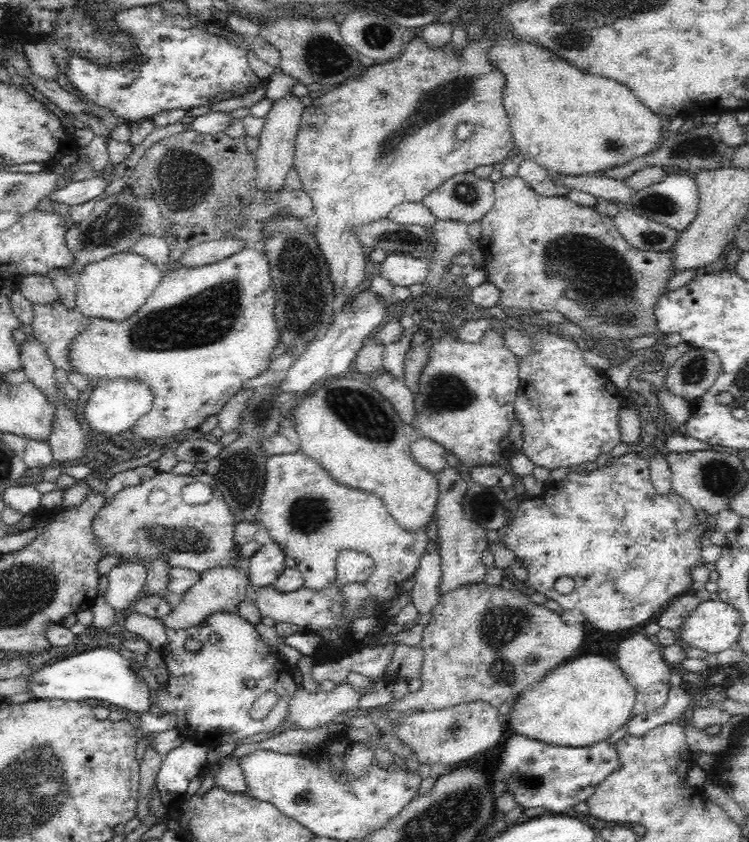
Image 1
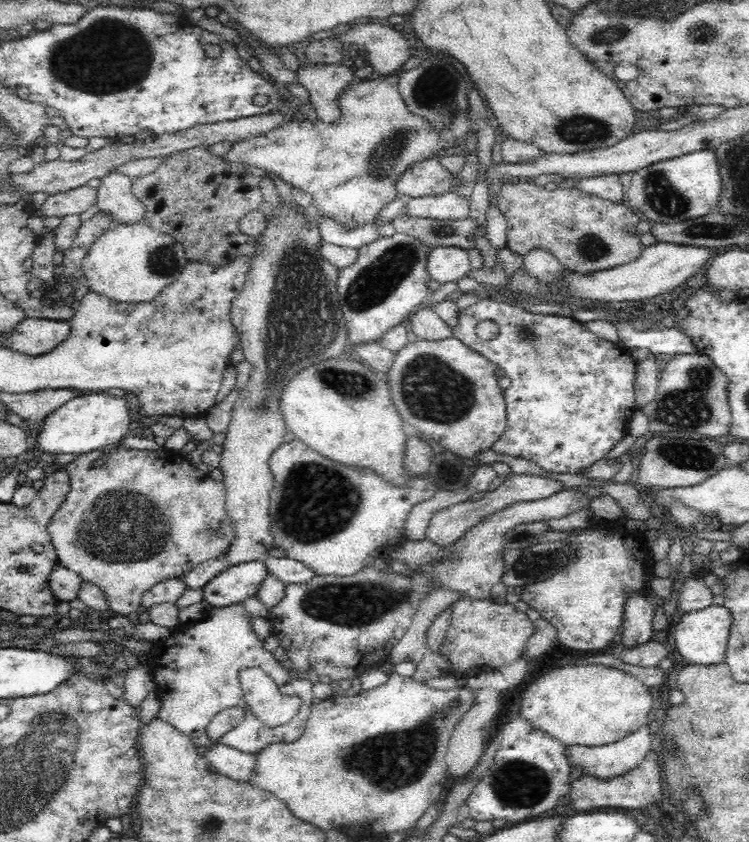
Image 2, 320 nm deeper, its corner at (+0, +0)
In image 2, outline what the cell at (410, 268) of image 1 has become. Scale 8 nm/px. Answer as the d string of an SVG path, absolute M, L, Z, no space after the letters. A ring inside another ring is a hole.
M457 246L432 248L427 258L427 272L431 280L436 280L440 284L464 278L471 269L468 251Z

